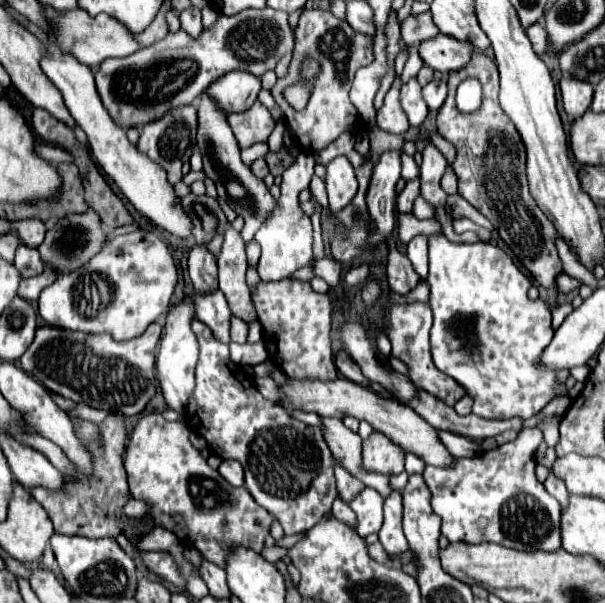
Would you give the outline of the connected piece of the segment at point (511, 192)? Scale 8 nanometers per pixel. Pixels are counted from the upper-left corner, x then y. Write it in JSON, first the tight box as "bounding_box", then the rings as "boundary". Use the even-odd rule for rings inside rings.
{"bounding_box":[437,49,563,289],"boundary":[[[475,49],[471,63],[465,69],[449,73],[449,95],[437,113],[437,131],[457,149],[457,157],[451,167],[459,177],[459,195],[465,197],[475,209],[479,209],[491,221],[499,237],[509,245],[509,249],[515,253],[521,265],[533,275],[533,279],[541,287],[551,289],[557,287],[555,277],[563,271],[555,247],[559,233],[555,231],[555,225],[543,215],[535,199],[531,199],[525,177],[525,147],[519,139],[517,129],[501,111],[497,95],[499,95],[497,67],[487,55]],[[467,77],[477,77],[483,85],[483,103],[471,115],[463,115],[455,107],[455,89]]]}

